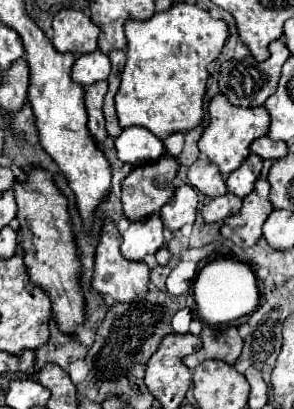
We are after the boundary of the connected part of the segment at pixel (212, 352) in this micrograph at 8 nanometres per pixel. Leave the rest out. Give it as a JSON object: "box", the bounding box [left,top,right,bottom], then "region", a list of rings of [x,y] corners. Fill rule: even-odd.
{"box":[183,325,243,369],"region":[[[205,325],[199,339],[201,339],[201,349],[183,359],[183,363],[189,369],[195,369],[199,363],[203,363],[207,359],[221,359],[221,361],[233,365],[243,349],[243,339],[239,337],[235,325],[221,327],[221,329]]]}

